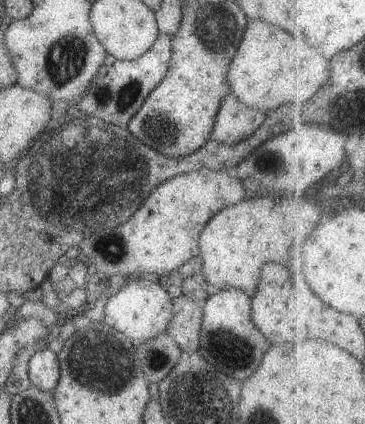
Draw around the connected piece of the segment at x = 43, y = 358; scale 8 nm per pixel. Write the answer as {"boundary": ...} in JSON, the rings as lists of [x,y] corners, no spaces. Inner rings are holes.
{"boundary":[[[38,348],[30,355],[27,375],[38,390],[52,392],[60,376],[57,354],[49,348]]]}

